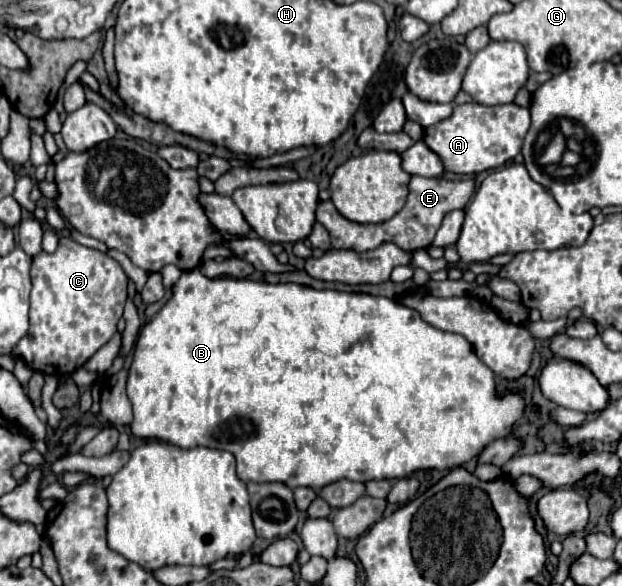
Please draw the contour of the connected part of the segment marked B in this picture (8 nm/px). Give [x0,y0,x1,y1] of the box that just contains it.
[127,268,527,490]

